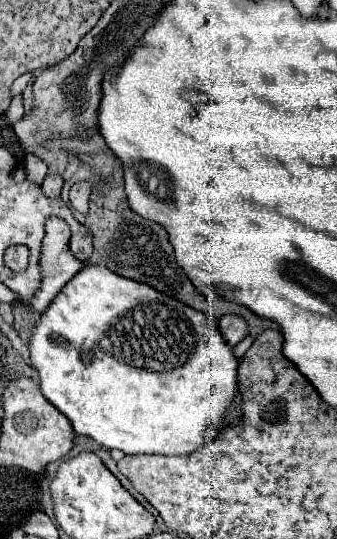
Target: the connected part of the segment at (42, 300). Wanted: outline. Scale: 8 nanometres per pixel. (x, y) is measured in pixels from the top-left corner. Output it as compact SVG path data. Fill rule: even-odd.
M50 216L46 220L46 236L42 240L42 254L40 254L42 284L30 300L34 312L46 310L46 304L50 304L54 294L58 294L60 288L66 282L70 282L84 266L72 256L68 240L70 240L68 224L58 216Z

